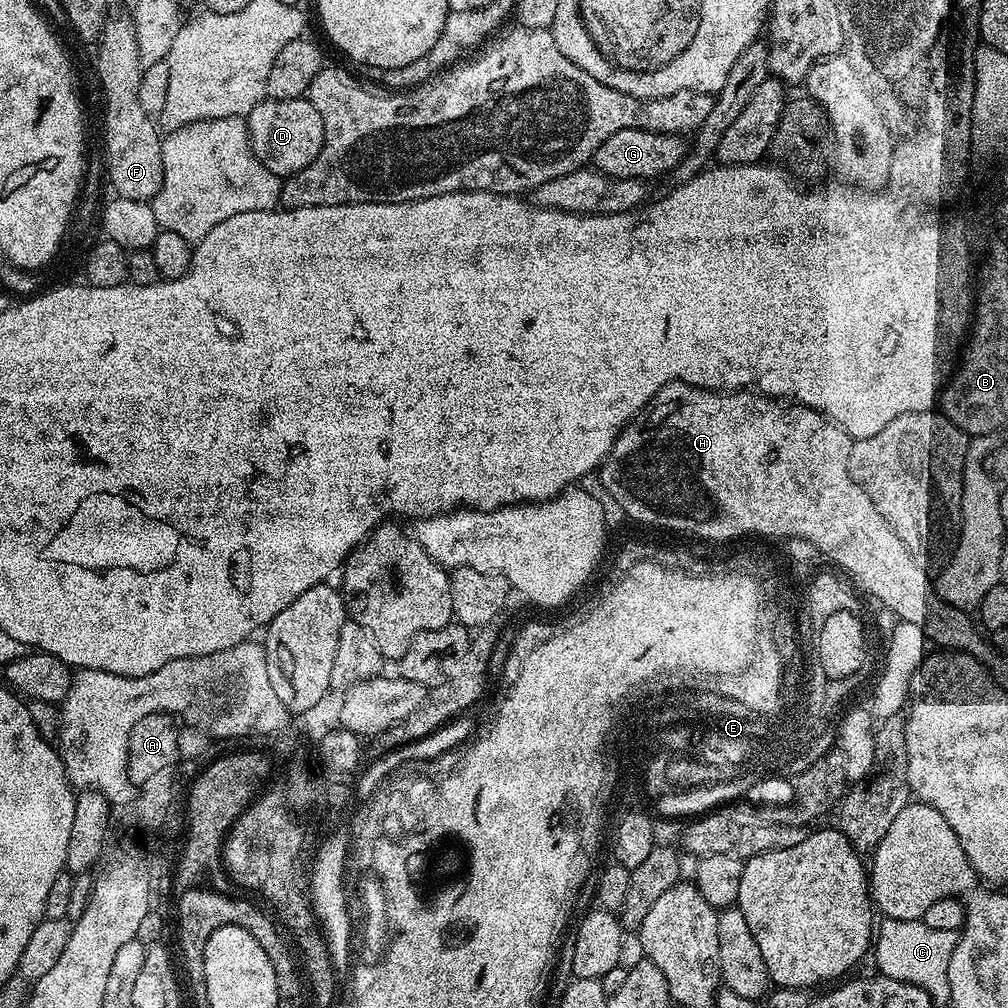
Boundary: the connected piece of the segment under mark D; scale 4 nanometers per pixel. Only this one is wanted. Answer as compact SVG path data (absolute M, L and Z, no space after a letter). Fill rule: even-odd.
M265 98L250 110L246 123L252 153L262 166L266 166L266 170L270 170L278 177L293 176L298 170L310 166L310 162L314 162L314 158L318 158L322 150L324 141L322 114L314 110L314 106L307 98L299 100Z

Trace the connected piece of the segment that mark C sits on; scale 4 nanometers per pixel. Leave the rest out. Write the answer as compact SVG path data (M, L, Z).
M884 918L881 921L874 932L875 971L886 978L894 978L898 982L910 982L914 986L926 990L926 994L930 994L933 1005L947 1005L952 998L950 994L950 958L954 958L957 933L950 930L934 930L932 927L926 926L923 919L889 920Z

